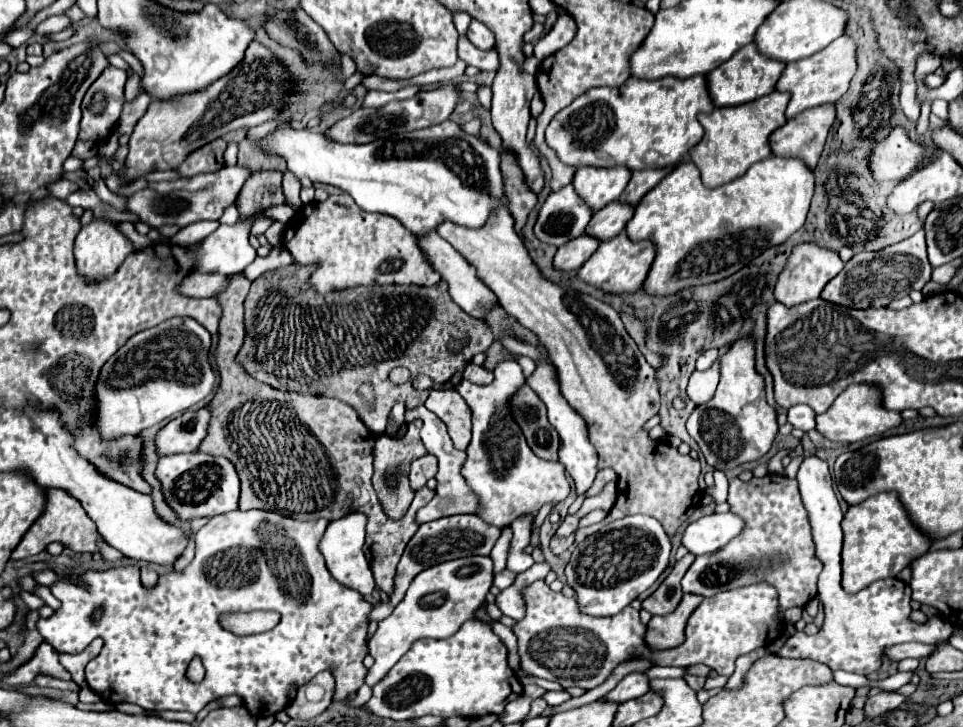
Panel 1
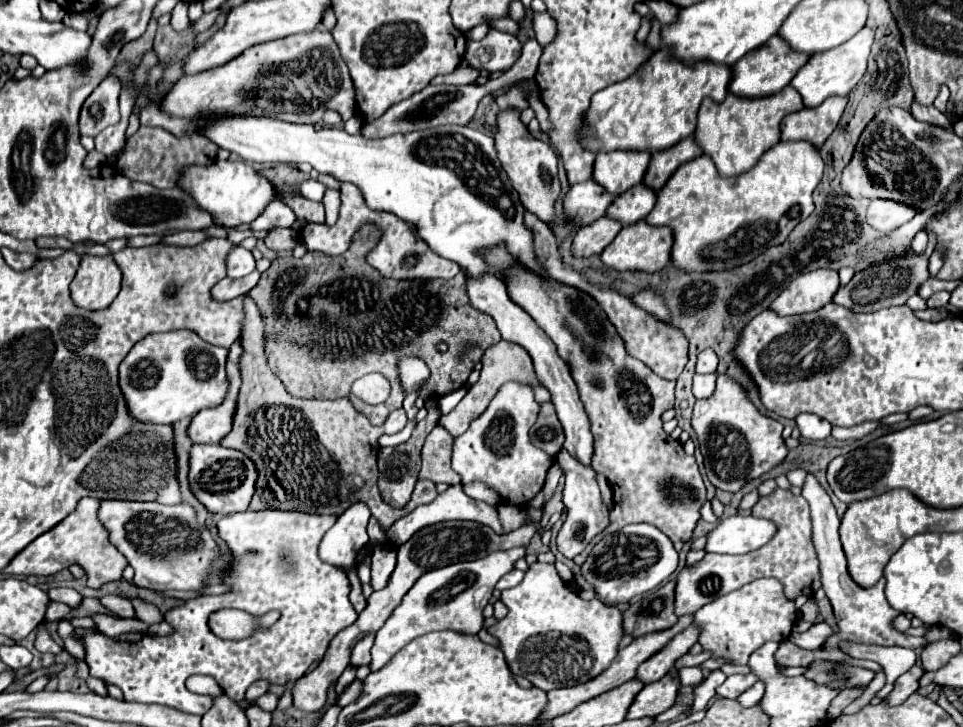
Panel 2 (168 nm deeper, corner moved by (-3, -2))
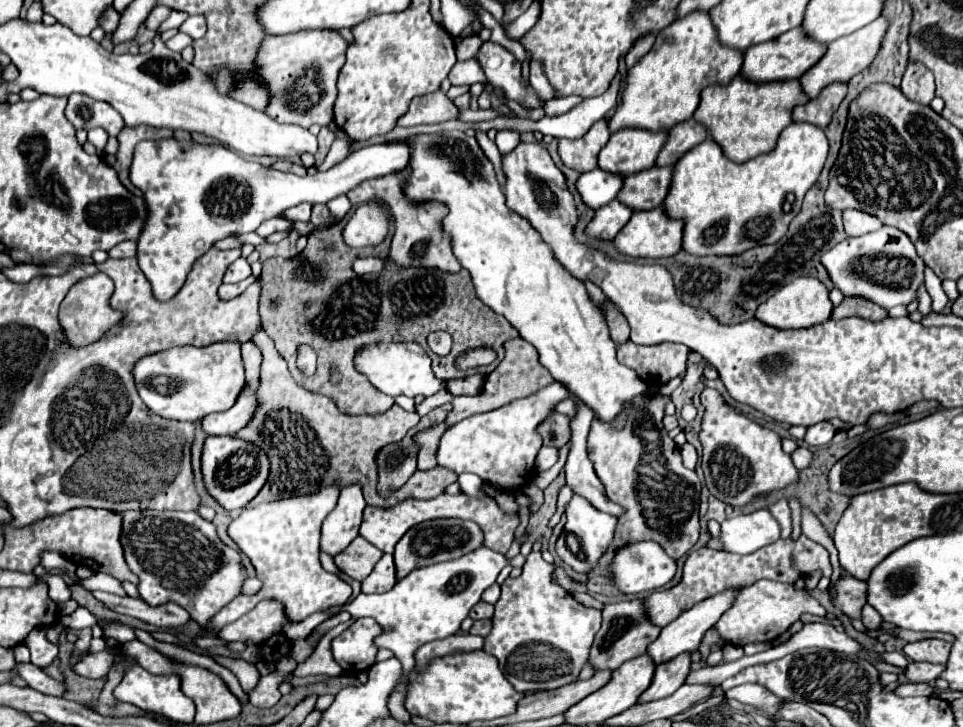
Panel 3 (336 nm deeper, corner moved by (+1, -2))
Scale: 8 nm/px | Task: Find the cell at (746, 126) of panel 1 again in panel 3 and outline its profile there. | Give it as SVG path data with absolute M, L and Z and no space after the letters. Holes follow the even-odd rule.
M736 75L728 87L714 85L702 91L702 101L694 111L694 119L706 127L708 137L720 145L724 157L734 163L746 163L776 145L782 129L792 123L792 109L804 103L808 103L808 97L802 93L798 79L752 85L744 81L742 75Z

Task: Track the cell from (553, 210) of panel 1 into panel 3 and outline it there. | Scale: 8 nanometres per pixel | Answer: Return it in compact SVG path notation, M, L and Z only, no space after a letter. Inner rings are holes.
M598 169L582 173L576 181L576 189L582 195L582 201L594 211L614 201L620 187L622 179L618 179L618 175L604 175L604 171Z

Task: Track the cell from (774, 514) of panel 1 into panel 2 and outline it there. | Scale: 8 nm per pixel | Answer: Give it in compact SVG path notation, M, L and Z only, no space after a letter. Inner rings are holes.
M776 489L772 495L762 497L754 507L752 515L766 517L778 525L778 533L774 539L750 553L744 555L718 555L708 553L702 561L694 563L692 567L684 567L678 573L676 587L674 587L674 613L678 617L682 615L694 615L700 607L706 603L740 589L742 585L760 579L760 577L776 577L784 583L784 591L788 599L796 599L800 593L818 591L820 589L820 567L818 557L812 543L812 523L810 523L810 509L802 495L792 495L790 491Z

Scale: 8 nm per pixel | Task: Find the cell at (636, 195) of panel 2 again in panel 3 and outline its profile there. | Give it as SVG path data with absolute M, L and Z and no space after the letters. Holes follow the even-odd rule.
M650 167L650 171L640 171L624 179L624 185L618 193L618 201L630 207L632 211L656 209L670 187L672 167Z

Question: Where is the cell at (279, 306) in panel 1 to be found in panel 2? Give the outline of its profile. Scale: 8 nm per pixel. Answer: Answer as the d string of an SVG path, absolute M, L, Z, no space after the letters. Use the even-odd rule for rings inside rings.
M362 225L362 231L352 239L352 245L346 253L338 257L322 255L318 251L306 253L300 259L294 257L276 257L272 265L262 273L258 285L250 291L250 297L258 305L264 323L266 323L266 351L268 361L278 377L284 381L286 389L294 397L314 397L314 399L340 399L346 397L356 407L358 413L366 415L372 425L382 425L386 417L402 407L402 387L398 383L396 363L400 357L422 357L430 367L430 379L422 389L422 397L444 397L450 391L456 391L466 385L466 379L474 365L480 361L484 351L498 343L500 331L496 329L494 319L482 311L470 307L466 295L466 273L460 271L454 279L386 279L374 267L366 263L366 255L376 247L382 231L374 225ZM464 335L464 337L462 337ZM444 341L450 349L446 353L436 351L436 343ZM464 351L462 361L456 361L456 355ZM366 373L382 373L390 381L390 397L380 405L368 405L362 399L354 397L352 383Z

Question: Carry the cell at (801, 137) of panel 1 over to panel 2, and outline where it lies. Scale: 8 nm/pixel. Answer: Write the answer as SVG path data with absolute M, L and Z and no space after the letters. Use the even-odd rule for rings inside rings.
M834 95L814 109L802 109L786 115L782 121L782 141L806 139L812 145L822 147L822 143L836 129L846 101L848 97Z

